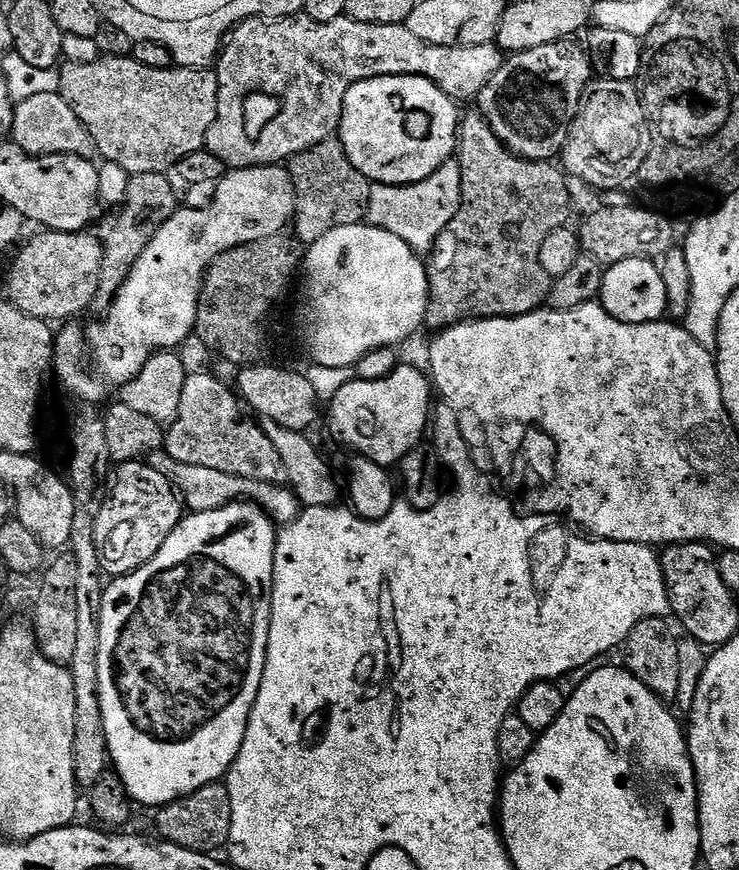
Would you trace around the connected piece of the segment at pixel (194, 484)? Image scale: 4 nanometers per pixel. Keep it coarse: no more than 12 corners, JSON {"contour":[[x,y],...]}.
{"contour":[[165,450],[146,463],[170,482],[189,513],[257,504],[283,526],[300,499],[283,483],[236,477],[176,461]]}

